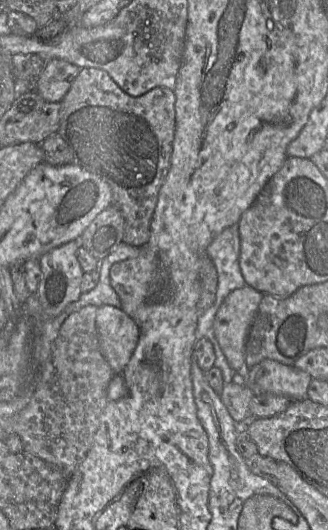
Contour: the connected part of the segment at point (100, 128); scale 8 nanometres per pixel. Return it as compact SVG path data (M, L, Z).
M81 68L68 92L60 101L57 133L72 150L72 163L101 177L111 188L112 205L124 218L123 243L142 247L151 234L151 221L158 195L170 168L175 133L175 94L166 87L155 87L133 97L124 92L110 75L98 68Z

